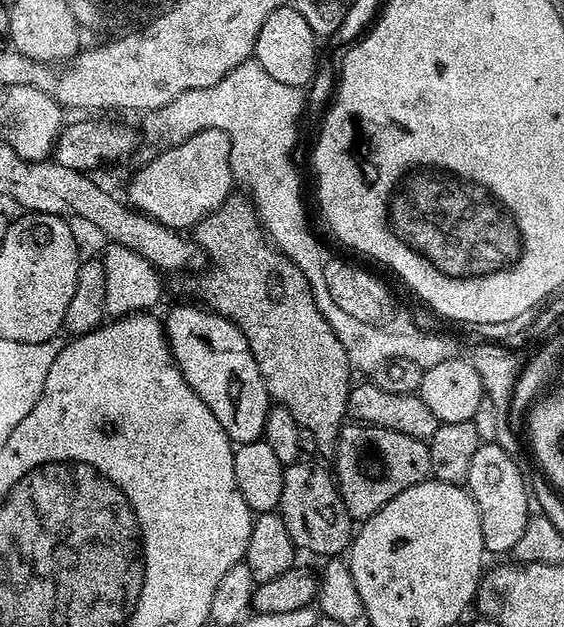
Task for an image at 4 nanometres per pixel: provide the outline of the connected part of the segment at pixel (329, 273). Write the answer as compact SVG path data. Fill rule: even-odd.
M253 58L240 62L236 70L232 70L216 86L204 86L200 90L181 92L168 106L158 108L154 112L145 113L141 131L144 140L150 144L172 145L184 142L187 136L196 134L200 130L215 128L224 130L232 142L232 174L235 185L246 187L245 195L254 205L254 213L258 216L258 223L262 231L272 241L275 248L287 256L308 278L310 289L314 295L314 304L324 314L328 326L336 334L348 354L351 365L366 374L373 373L388 358L408 358L416 362L423 370L436 366L445 360L456 360L463 355L462 348L450 336L437 336L434 332L425 332L416 321L410 317L406 308L401 308L394 301L394 296L373 276L362 268L353 268L345 264L338 256L333 256L320 241L314 237L310 224L306 221L306 208L302 205L302 180L290 161L294 152L294 143L298 140L298 119L304 108L303 89L296 86L284 86L284 82L276 82Z

